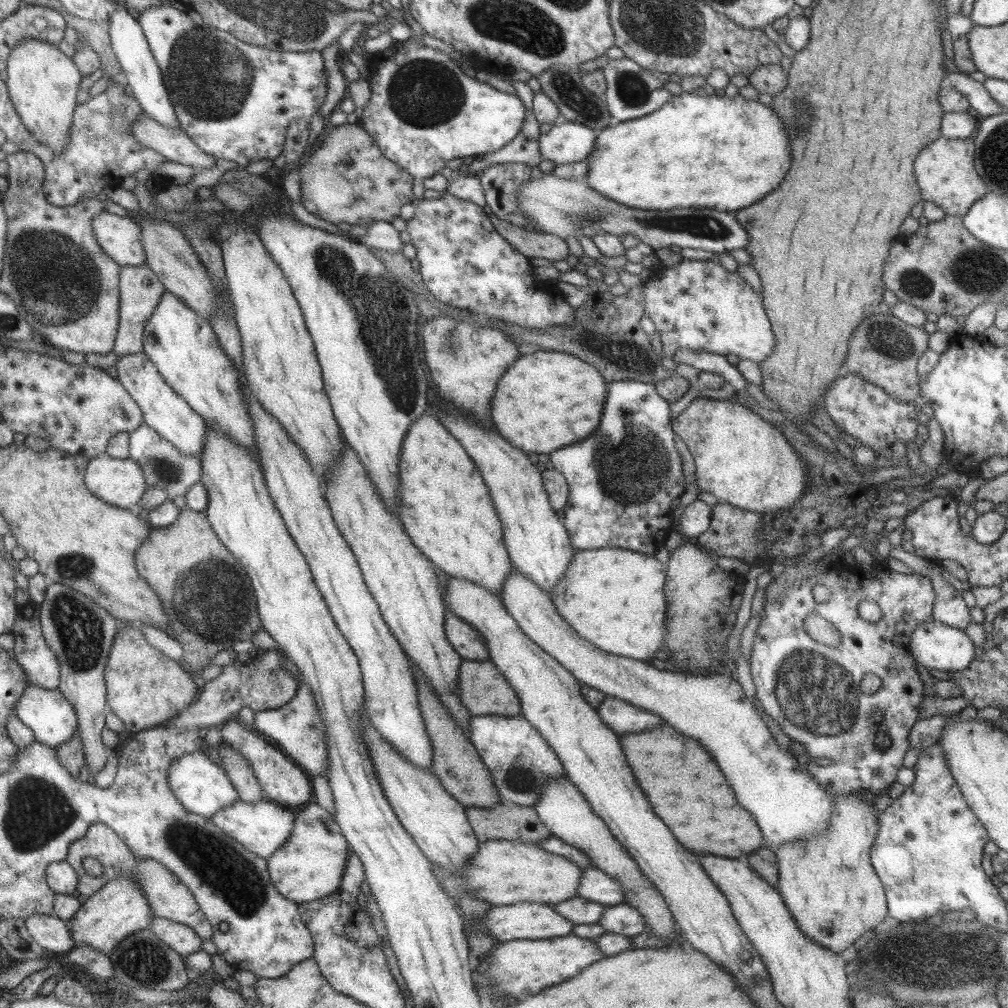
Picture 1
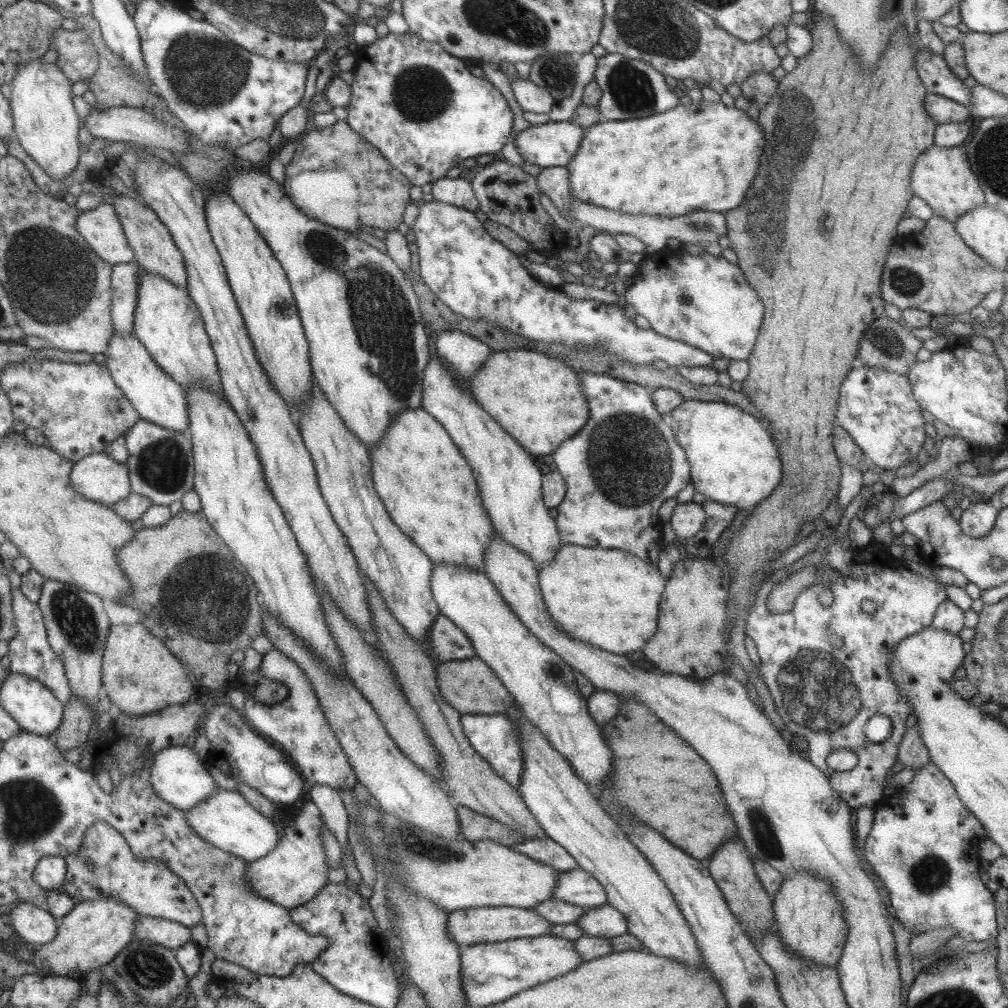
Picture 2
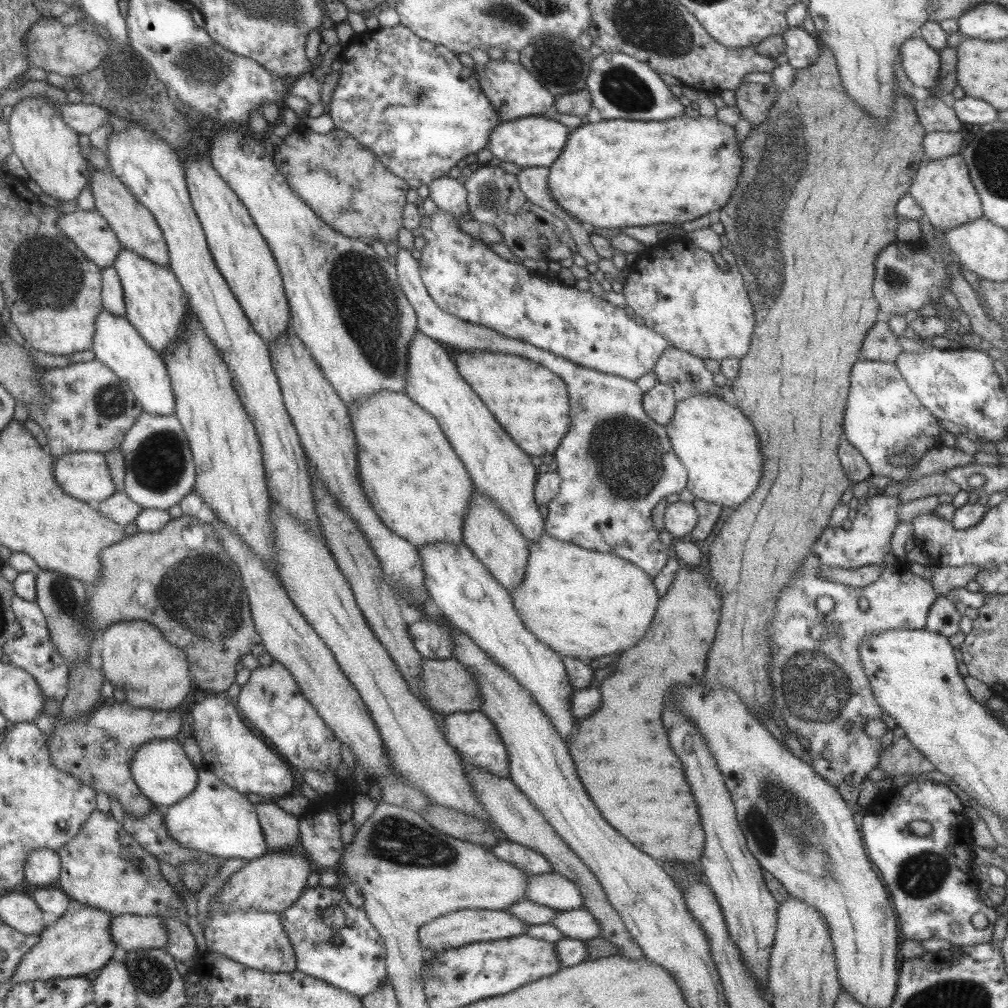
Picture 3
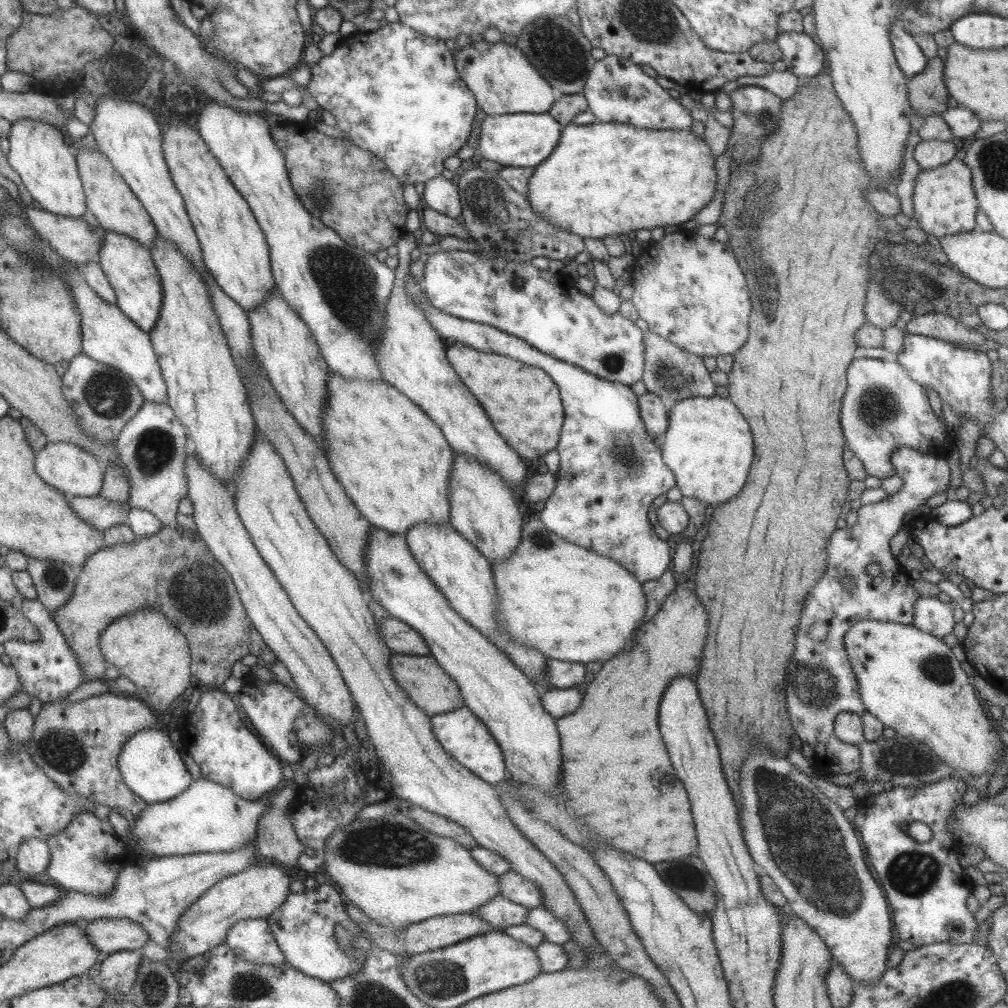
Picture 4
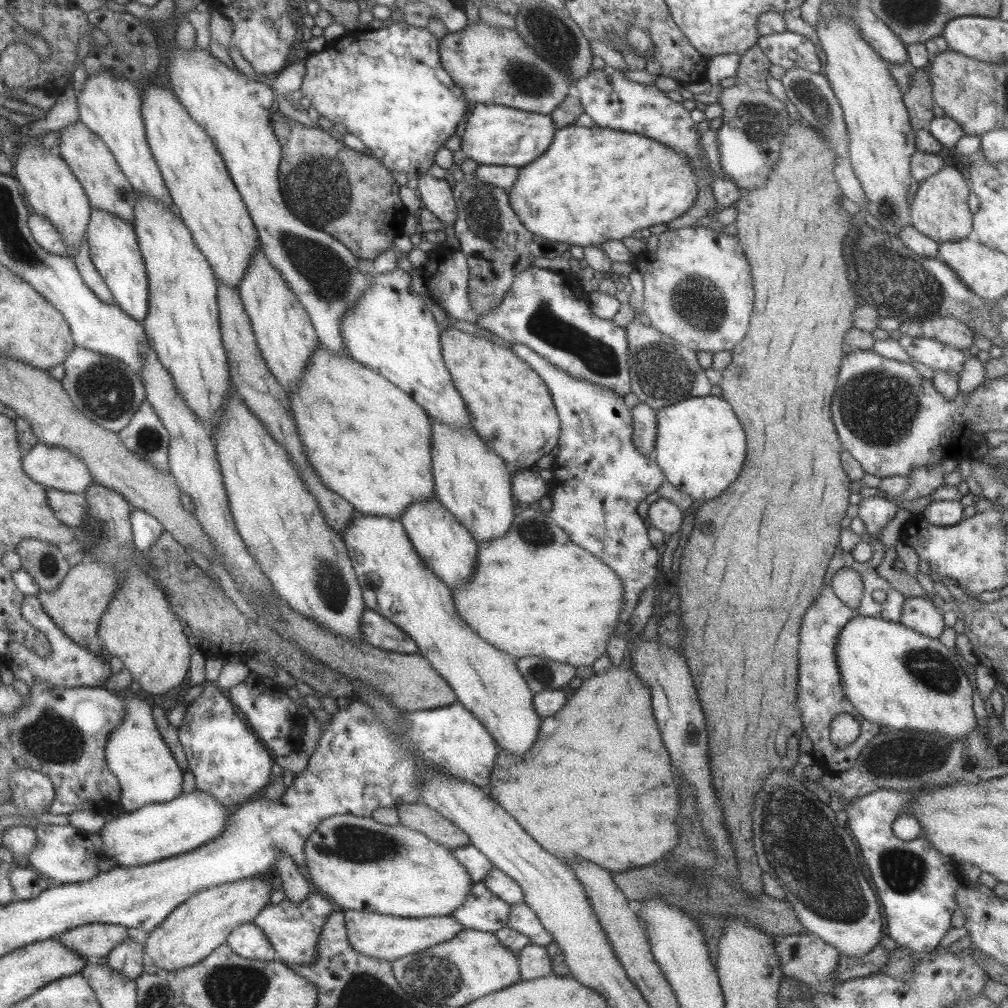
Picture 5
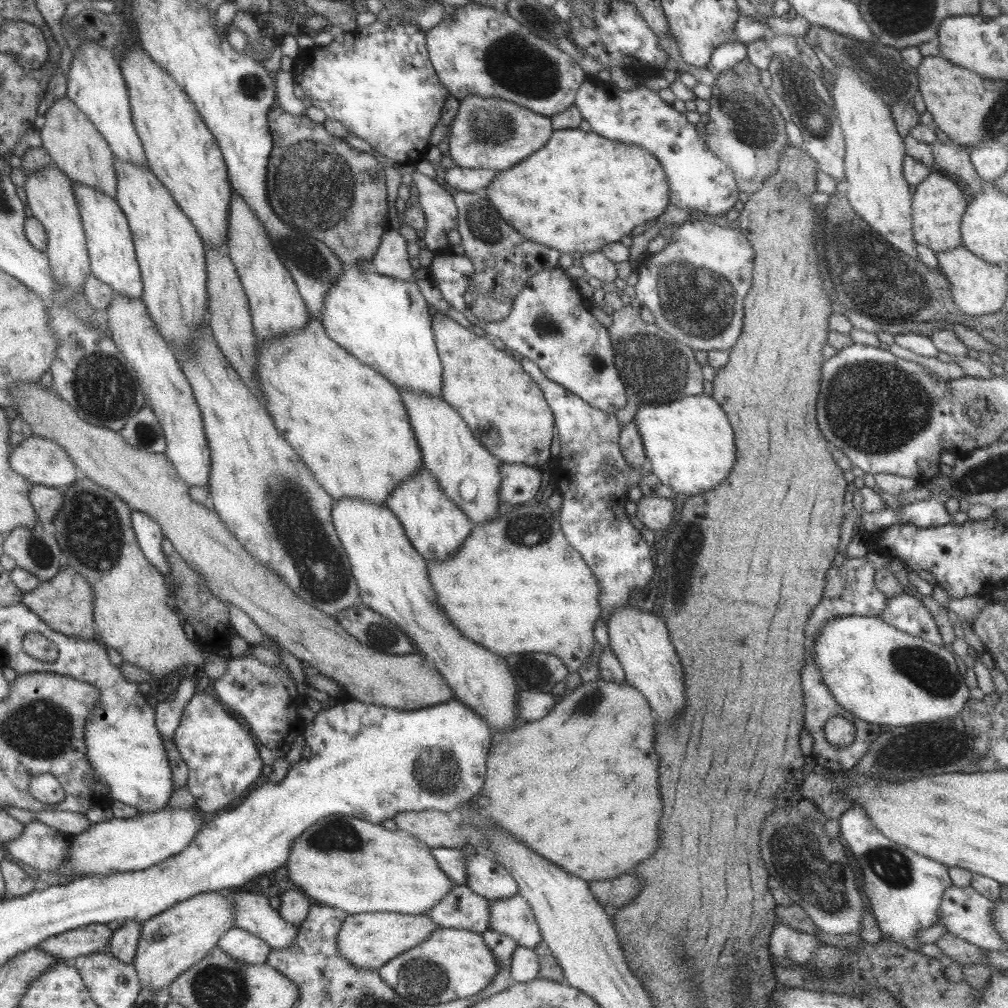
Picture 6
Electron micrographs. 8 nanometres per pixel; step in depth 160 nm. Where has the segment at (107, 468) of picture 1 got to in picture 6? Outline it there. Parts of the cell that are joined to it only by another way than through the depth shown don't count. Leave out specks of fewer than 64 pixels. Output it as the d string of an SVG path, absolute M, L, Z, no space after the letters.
M33 434L11 448L8 465L32 484L60 490L75 482L79 475L71 457L61 446Z

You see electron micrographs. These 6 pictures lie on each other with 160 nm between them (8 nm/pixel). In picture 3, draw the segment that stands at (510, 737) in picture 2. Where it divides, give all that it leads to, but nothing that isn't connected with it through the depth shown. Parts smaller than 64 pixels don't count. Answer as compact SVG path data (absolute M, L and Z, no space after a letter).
M477 710L444 715L442 733L447 744L455 749L460 763L467 763L497 777L509 778L509 757L505 745L501 742L493 723L482 712Z

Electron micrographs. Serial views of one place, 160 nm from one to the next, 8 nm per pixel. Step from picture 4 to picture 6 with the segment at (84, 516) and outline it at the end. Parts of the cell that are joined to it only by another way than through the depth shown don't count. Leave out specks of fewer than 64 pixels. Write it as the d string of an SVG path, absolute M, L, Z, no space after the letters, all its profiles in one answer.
M32 484L27 491L27 498L31 503L37 522L41 523L44 529L53 536L53 525L51 519L61 504L61 494L55 487L48 487Z

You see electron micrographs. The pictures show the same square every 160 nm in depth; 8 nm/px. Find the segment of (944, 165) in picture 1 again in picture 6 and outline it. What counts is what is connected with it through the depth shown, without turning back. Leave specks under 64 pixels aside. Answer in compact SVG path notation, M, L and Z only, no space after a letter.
M940 171L930 172L920 183L915 185L915 192L912 194L912 237L916 244L926 246L933 252L941 252L951 250L961 244L961 237L959 234L959 223L961 217L966 211L966 202L963 195L966 193L965 189L959 187L957 182L945 178Z

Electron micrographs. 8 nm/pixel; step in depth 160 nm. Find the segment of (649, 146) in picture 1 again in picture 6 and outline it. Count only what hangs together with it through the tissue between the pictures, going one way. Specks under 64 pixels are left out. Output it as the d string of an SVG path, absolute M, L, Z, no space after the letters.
M578 128L554 130L547 142L539 150L532 152L528 157L521 159L511 168L499 171L486 186L485 196L494 211L513 229L525 238L537 244L548 246L559 254L571 254L572 252L591 253L600 251L608 242L619 242L623 236L629 235L631 230L646 220L655 220L668 205L668 184L663 174L663 169L652 154L645 149L633 144L623 144L603 138L594 132L584 132Z

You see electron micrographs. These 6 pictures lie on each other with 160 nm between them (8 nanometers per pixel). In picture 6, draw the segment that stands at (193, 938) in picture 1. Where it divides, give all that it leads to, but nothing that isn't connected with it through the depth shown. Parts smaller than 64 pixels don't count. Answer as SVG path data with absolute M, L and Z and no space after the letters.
M93 923L53 935L37 943L37 948L51 956L72 961L76 956L99 952L112 931L104 924Z

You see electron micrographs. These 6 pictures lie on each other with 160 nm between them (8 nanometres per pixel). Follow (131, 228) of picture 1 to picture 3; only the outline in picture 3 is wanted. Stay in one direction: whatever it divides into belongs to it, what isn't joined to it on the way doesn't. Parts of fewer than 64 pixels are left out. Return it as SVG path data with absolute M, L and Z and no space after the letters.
M79 210L63 213L54 222L62 232L91 262L107 268L122 248L117 237L96 210Z

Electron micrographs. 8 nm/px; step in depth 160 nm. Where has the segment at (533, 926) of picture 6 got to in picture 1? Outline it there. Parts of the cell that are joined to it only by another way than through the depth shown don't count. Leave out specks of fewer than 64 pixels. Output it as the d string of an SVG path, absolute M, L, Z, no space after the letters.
M627 903L608 905L596 922L605 933L633 936L643 932L644 918Z

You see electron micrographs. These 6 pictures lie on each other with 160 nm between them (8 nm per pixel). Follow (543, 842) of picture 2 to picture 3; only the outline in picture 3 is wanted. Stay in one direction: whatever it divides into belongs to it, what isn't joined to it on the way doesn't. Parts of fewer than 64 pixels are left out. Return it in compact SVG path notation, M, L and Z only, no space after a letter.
M503 840L489 847L489 851L503 862L508 862L519 870L525 871L527 875L552 872L551 865L542 854L537 854L537 851L533 852L513 841Z

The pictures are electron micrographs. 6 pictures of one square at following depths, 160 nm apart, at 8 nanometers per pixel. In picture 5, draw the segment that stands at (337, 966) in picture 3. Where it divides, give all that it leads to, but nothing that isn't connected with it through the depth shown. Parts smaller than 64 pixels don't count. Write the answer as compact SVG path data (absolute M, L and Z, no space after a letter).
M313 891L297 905L287 899L283 899L277 905L271 903L263 905L253 917L252 923L258 926L268 938L273 950L281 958L281 962L304 965L314 959L319 931L324 926L325 919L335 910L339 910L339 908L333 906L329 898Z

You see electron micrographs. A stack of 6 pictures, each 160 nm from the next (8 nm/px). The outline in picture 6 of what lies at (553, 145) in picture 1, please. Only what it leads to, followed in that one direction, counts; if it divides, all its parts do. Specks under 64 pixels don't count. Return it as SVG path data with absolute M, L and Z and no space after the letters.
M474 94L458 100L457 111L448 126L447 150L455 166L499 171L511 168L539 150L553 132L550 117L505 99Z

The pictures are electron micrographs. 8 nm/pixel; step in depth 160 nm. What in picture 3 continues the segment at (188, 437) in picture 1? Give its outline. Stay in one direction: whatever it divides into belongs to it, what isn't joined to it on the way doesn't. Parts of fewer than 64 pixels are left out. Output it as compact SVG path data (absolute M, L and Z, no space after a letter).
M104 309L97 314L93 325L94 358L102 362L132 390L142 412L155 416L174 414L174 396L160 354L153 351L124 316L115 316Z

